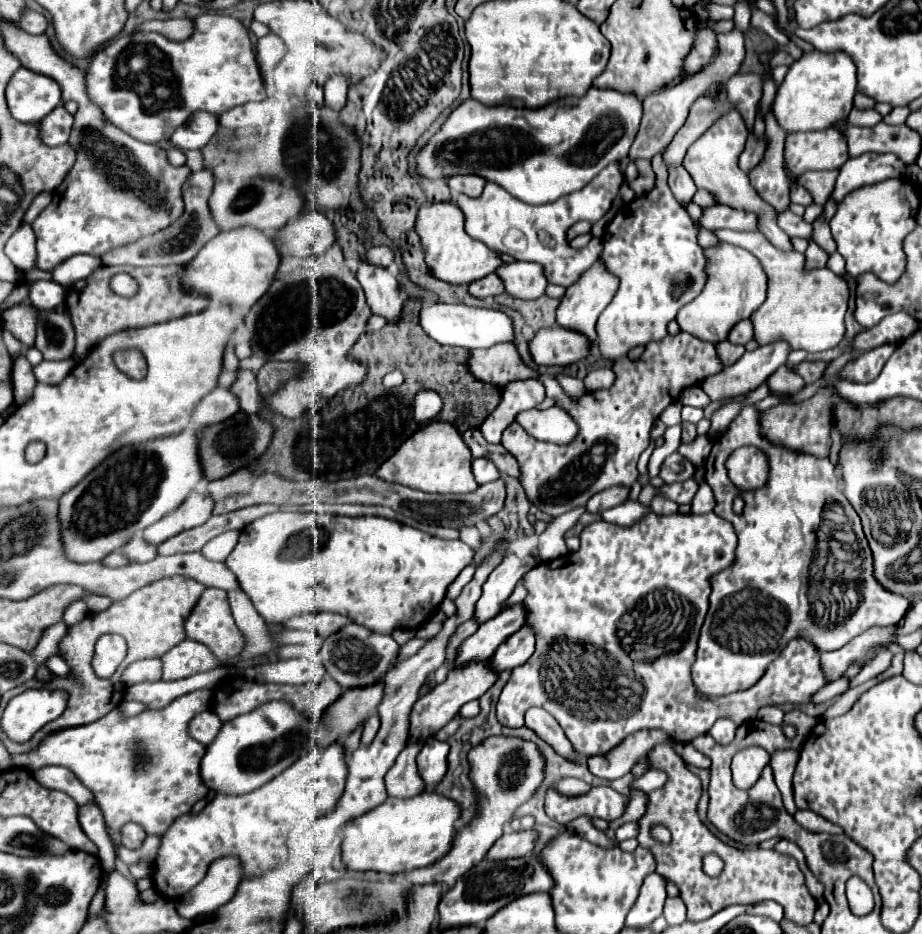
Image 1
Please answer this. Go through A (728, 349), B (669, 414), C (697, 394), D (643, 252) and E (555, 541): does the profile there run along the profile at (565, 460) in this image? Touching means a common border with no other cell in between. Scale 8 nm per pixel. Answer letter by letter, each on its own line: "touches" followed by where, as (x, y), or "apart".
A: touches (718, 356)
B: touches (667, 406)
C: touches (686, 387)
D: touches (657, 340)
E: touches (566, 511)

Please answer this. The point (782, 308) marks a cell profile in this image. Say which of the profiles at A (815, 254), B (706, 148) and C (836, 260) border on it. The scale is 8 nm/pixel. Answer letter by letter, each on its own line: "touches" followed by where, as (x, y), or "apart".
A: touches (810, 267)
B: touches (774, 245)
C: touches (835, 273)

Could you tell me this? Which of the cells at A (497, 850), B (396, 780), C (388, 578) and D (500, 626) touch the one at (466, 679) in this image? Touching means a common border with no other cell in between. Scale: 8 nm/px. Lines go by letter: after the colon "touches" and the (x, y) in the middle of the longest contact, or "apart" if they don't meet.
A: apart
B: touches (414, 740)
C: apart
D: touches (469, 664)

